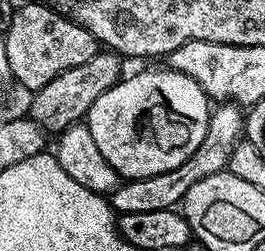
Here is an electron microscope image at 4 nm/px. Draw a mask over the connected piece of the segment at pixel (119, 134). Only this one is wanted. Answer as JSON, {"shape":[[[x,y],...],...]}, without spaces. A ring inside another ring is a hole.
{"shape":[[[160,64],[157,70],[140,70],[137,74],[129,73],[121,77],[109,90],[102,92],[98,100],[90,108],[86,119],[89,132],[94,136],[94,144],[98,144],[98,152],[106,156],[110,168],[114,168],[121,179],[149,178],[158,176],[158,172],[170,172],[178,168],[194,151],[208,131],[210,99],[206,92],[190,76],[177,70],[168,69]]]}

